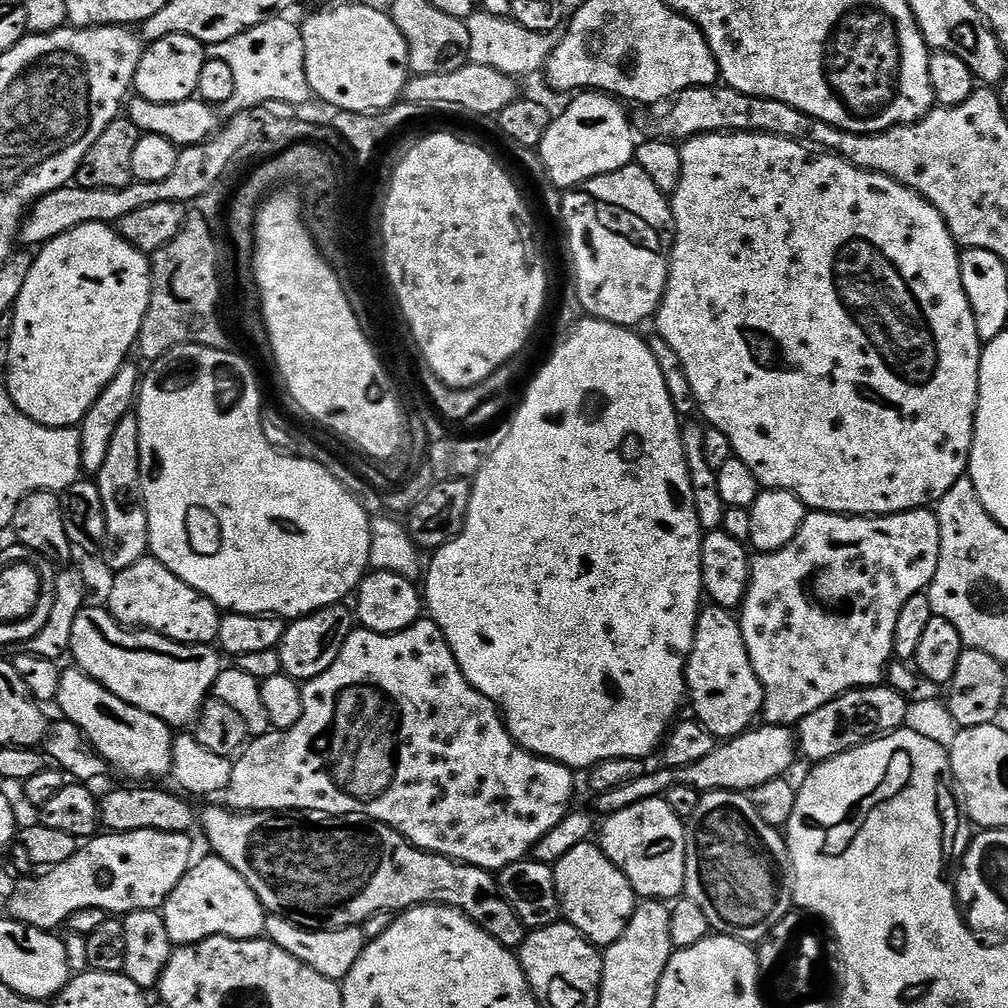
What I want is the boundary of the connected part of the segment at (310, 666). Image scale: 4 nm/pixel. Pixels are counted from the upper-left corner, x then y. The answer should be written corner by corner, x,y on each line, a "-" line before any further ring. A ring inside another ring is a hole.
344,602
331,604
329,608
320,608
308,616
293,619
285,627
284,637
280,639
278,649
284,667
283,675
301,682
318,678
318,674
334,666
346,638
352,631
354,631
354,612

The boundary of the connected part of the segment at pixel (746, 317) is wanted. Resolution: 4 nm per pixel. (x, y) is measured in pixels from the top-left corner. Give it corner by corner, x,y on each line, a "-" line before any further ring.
706,132
703,136
694,136
683,141
682,178
678,190
671,193
672,222
674,239
672,241
672,258
668,270
668,288
664,292
664,301
654,317
658,336
665,339
680,357
685,375
689,379
696,397
699,415
704,415
717,432
730,438
735,459
746,462
750,470
765,488
781,488
793,492
805,508
813,512
833,512
839,516
893,516
899,512
914,512
917,508
935,505
968,471
968,460
972,457
972,439
976,433
976,403
980,401
980,354
982,341
966,290
962,286
960,273
960,254
956,239
950,234
940,211
926,198
922,198
913,188
902,186
897,180
891,180
877,172
867,172
835,154
816,154
808,156
809,149
801,141
787,136
768,136
764,132

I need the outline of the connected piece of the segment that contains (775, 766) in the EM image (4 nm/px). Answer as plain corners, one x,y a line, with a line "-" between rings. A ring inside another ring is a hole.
761,726
753,727
751,730
743,732
741,736
734,736
727,742
717,743
716,749
710,754
706,754
706,758
702,758
698,762
694,762
685,768
670,768
660,766
660,769
650,770
642,778
638,778
638,782
630,782
626,786
618,786
614,790
606,790
599,793
595,797
597,813
611,814
621,812
630,806
634,806
643,800
655,800
663,797
664,792
671,790
675,784
685,784
688,788
697,788
700,792
709,792
715,794
718,792
738,792
741,794
751,793
753,788
758,786
766,786
766,782
774,782
789,775
788,771
792,768
792,763
795,762
796,756
798,760
798,736
791,727
788,726

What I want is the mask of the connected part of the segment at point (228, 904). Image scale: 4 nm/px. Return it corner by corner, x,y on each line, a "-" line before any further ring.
208,854
205,860
197,859
193,863
182,882
178,882
178,886
174,886
174,890
166,898
162,915
166,922
166,934
170,934
172,943
176,946
197,944
215,936
229,936
235,940
258,940
265,935
266,909
262,906
258,894
250,890
246,878
242,878
242,874
234,870
234,866
230,866
215,854

